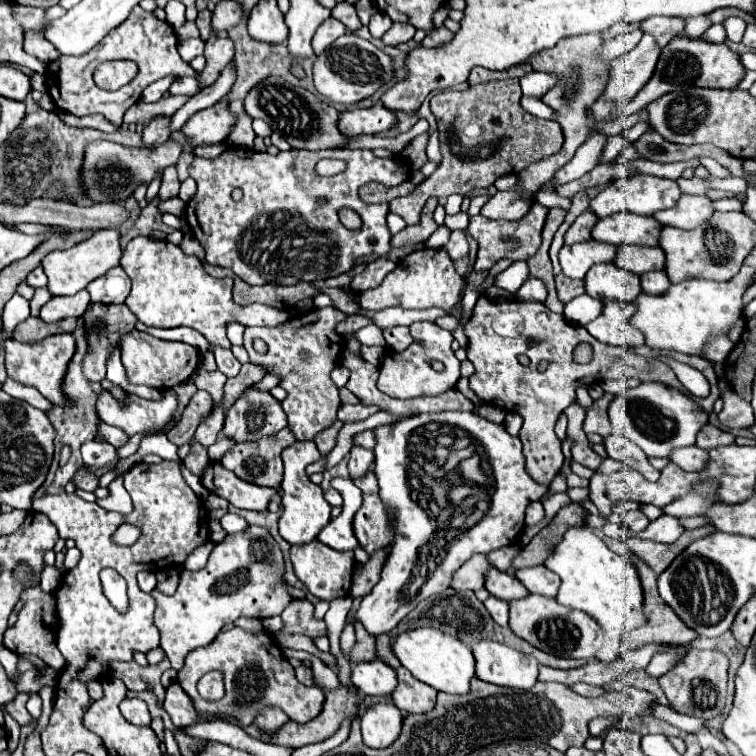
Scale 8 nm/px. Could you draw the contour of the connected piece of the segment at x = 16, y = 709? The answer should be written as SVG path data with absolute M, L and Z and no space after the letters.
M20 692L19 696L11 702L11 704L7 704L7 712L21 724L21 726L25 726L25 724L31 724L33 722L33 718L27 714L26 703L29 699L30 694L25 692Z

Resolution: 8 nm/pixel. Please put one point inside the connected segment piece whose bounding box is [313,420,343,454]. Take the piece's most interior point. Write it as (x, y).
(325, 440)

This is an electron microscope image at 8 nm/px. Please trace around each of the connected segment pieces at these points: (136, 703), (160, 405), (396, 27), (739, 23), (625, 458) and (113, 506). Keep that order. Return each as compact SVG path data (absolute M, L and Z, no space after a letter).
M125 698L121 702L121 714L127 722L135 724L135 726L149 726L151 722L151 716L149 716L149 710L147 710L147 704L139 698Z
M101 390L95 402L97 416L121 428L125 434L133 436L137 432L159 432L163 430L175 414L177 396L167 390L161 400L143 400L139 396L127 396L125 402L117 400L109 390Z
M393 22L393 26L385 32L383 42L389 46L397 46L403 42L409 42L415 34L415 28L411 24L401 24L401 22Z
M727 18L727 20L723 22L723 26L725 26L727 38L729 38L731 42L741 42L743 32L745 32L745 26L747 26L741 18Z
M611 434L611 436L607 436L607 438L603 440L603 444L605 444L605 450L607 450L607 456L609 456L609 458L619 460L619 462L623 462L627 468L633 468L633 470L641 472L641 474L643 474L647 480L651 480L651 482L655 482L655 480L659 478L659 470L655 470L655 468L649 464L645 452L643 452L637 444L633 444L631 440L627 440L627 438L623 438L623 436Z
M121 476L109 484L109 492L111 492L111 494L109 494L105 500L99 500L99 506L101 506L101 508L113 510L113 512L121 512L121 514L129 514L129 512L133 510L131 496L127 494L127 490L125 490L125 486L123 486Z

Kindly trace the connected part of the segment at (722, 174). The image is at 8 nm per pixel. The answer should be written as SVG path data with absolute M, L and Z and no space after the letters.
M700 158L700 163L704 165L708 172L715 178L724 179L732 176L726 168L711 158Z

